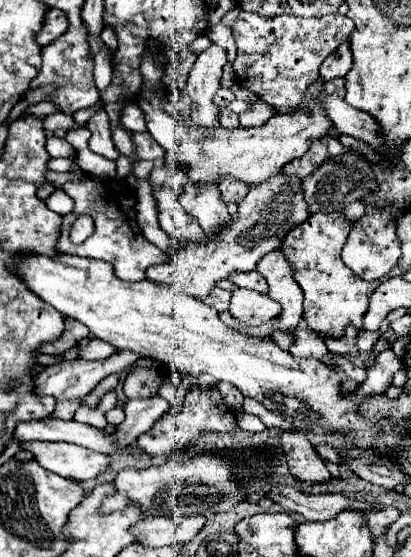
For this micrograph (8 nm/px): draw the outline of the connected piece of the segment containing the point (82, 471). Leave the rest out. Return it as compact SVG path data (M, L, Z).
M30 441L22 443L24 449L34 453L34 459L48 471L72 477L72 479L96 479L110 467L110 457L100 453L92 453L84 447L72 443L46 443L46 441Z

